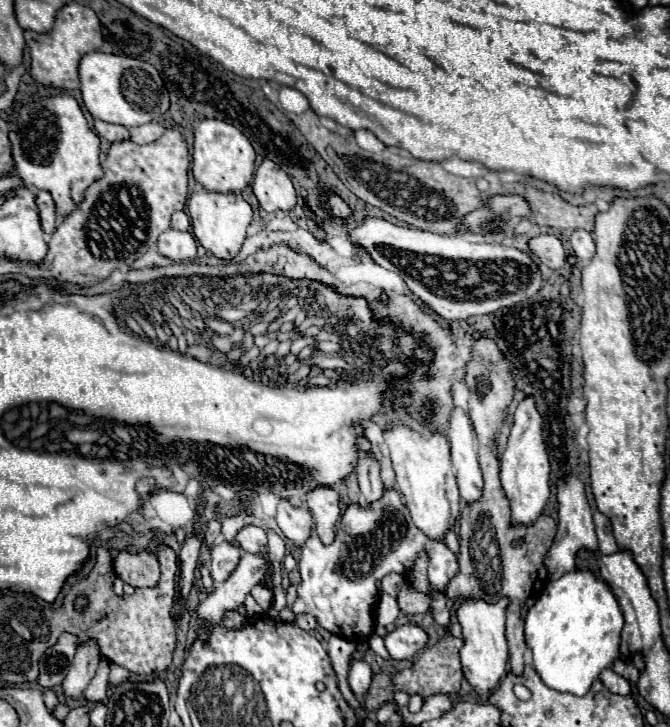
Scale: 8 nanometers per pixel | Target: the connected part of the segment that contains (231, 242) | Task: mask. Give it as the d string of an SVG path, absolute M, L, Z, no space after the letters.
M200 186L188 198L188 214L192 218L192 230L200 246L222 262L230 262L242 248L246 230L252 222L252 208L240 194L218 194L204 192Z

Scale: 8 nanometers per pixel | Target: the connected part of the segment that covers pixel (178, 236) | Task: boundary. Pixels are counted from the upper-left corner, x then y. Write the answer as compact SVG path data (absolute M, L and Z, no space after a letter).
M168 228L160 234L158 240L158 252L174 262L184 262L190 258L196 258L196 240L190 232L176 232L174 228Z

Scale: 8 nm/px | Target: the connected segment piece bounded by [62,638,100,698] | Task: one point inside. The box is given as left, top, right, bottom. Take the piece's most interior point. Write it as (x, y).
(87, 657)

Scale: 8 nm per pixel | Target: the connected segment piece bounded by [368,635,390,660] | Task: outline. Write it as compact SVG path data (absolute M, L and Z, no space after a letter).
M373 635L369 638L368 641L369 648L375 652L375 654L379 655L380 657L389 660L390 656L388 654L388 651L385 648L385 645L383 643L383 638L381 638L378 635Z

